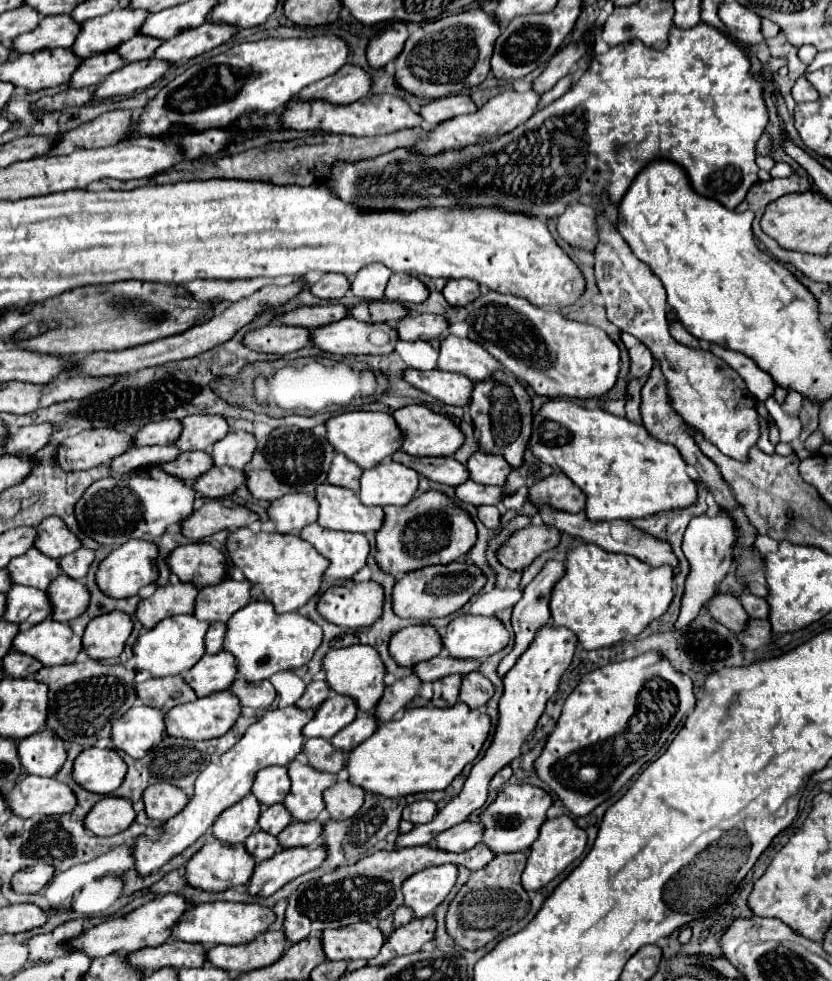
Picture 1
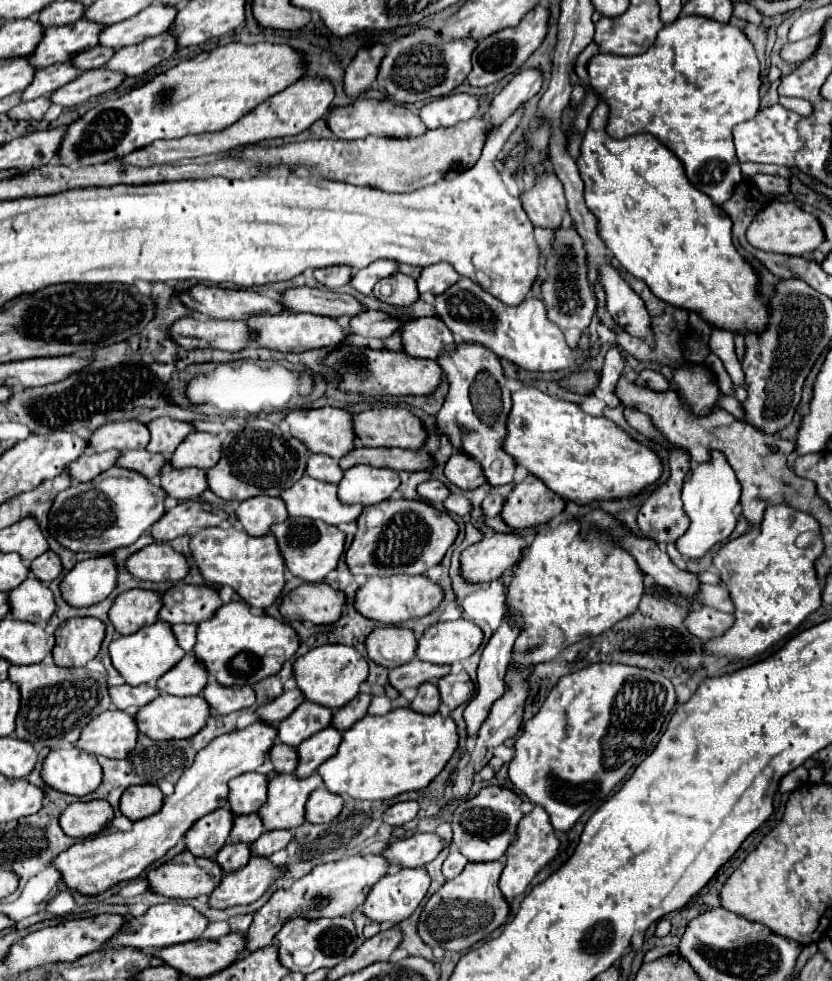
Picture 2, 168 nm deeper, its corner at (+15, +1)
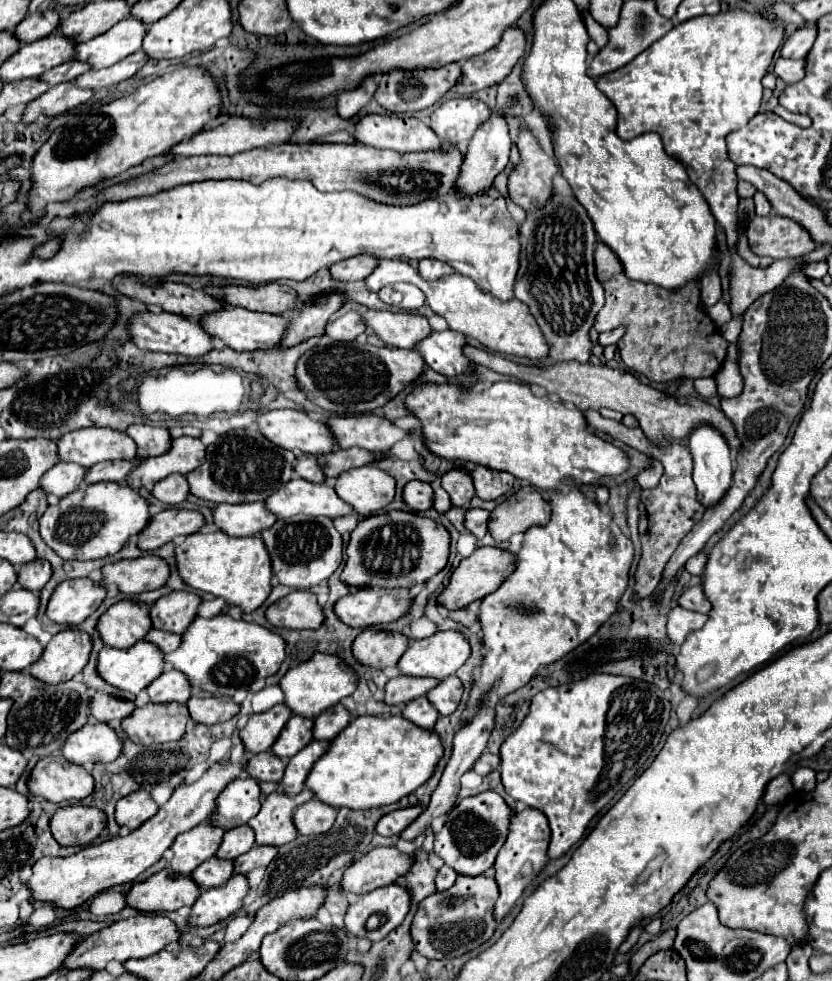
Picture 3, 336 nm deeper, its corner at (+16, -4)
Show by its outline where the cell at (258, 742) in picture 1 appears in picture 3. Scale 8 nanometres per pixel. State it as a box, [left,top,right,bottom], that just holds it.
[26,763,244,909]

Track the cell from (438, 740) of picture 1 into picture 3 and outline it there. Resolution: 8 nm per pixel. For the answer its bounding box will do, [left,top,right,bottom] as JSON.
[306,717,442,809]

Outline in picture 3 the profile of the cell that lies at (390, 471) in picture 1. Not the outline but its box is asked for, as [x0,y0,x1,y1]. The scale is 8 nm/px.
[336,465,394,515]

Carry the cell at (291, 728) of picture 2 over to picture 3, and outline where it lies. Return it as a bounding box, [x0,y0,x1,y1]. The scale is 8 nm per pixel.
[272,715,312,761]

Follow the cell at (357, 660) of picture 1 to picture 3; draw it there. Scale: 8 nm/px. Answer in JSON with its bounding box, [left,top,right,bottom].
[280,653,358,719]

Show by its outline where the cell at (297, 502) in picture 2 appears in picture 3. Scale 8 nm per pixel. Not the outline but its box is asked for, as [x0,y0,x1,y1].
[264,477,352,519]

